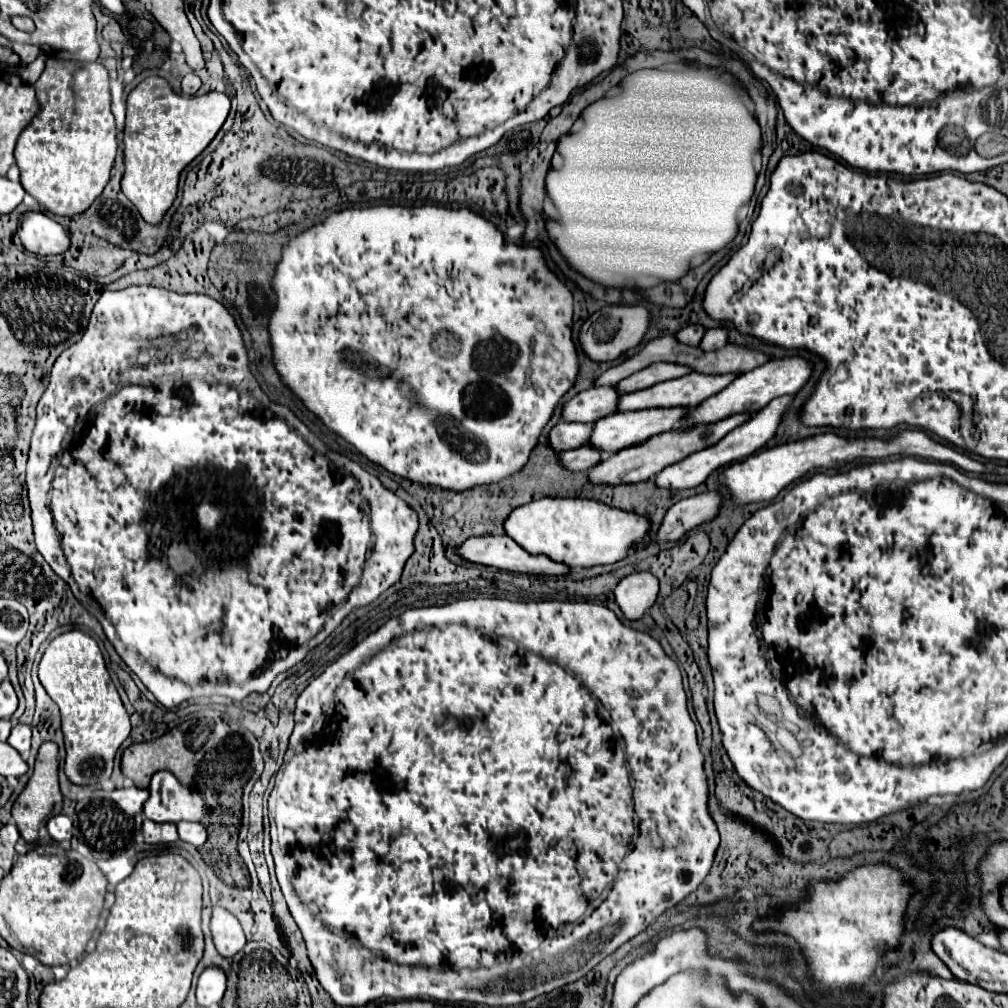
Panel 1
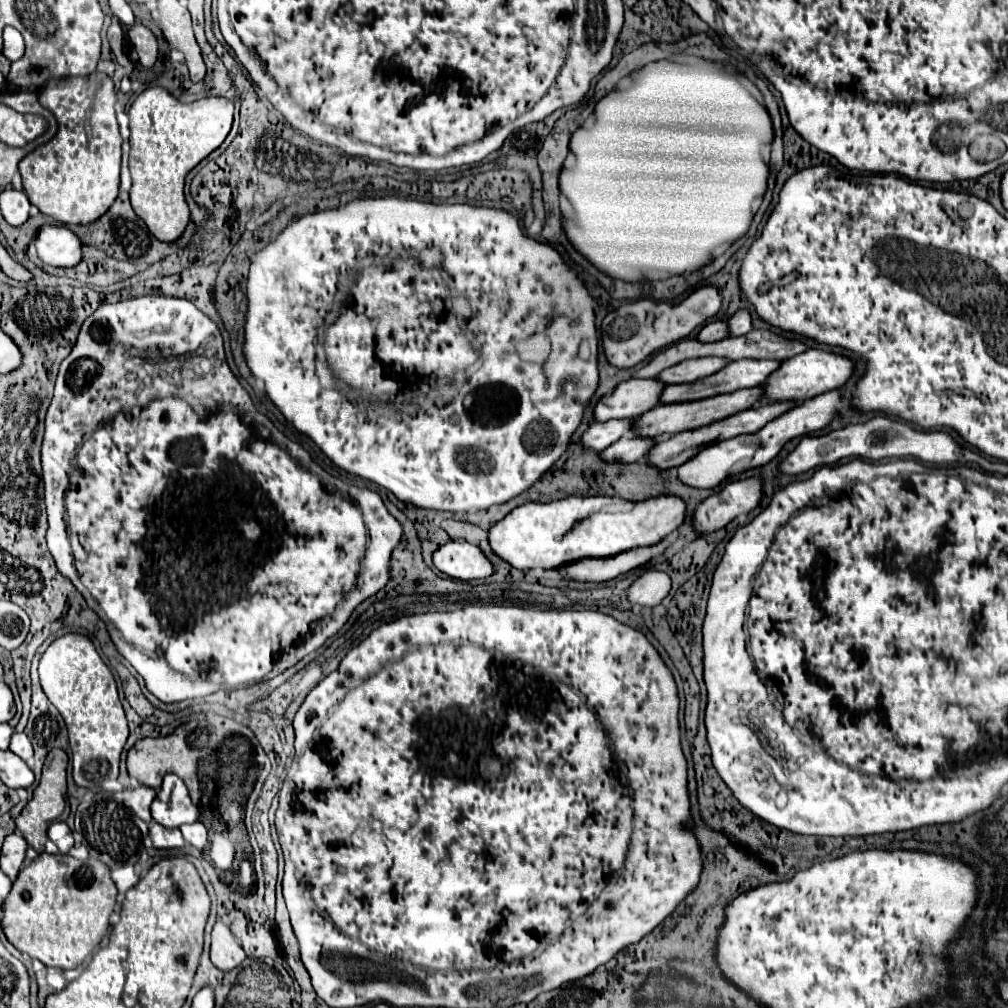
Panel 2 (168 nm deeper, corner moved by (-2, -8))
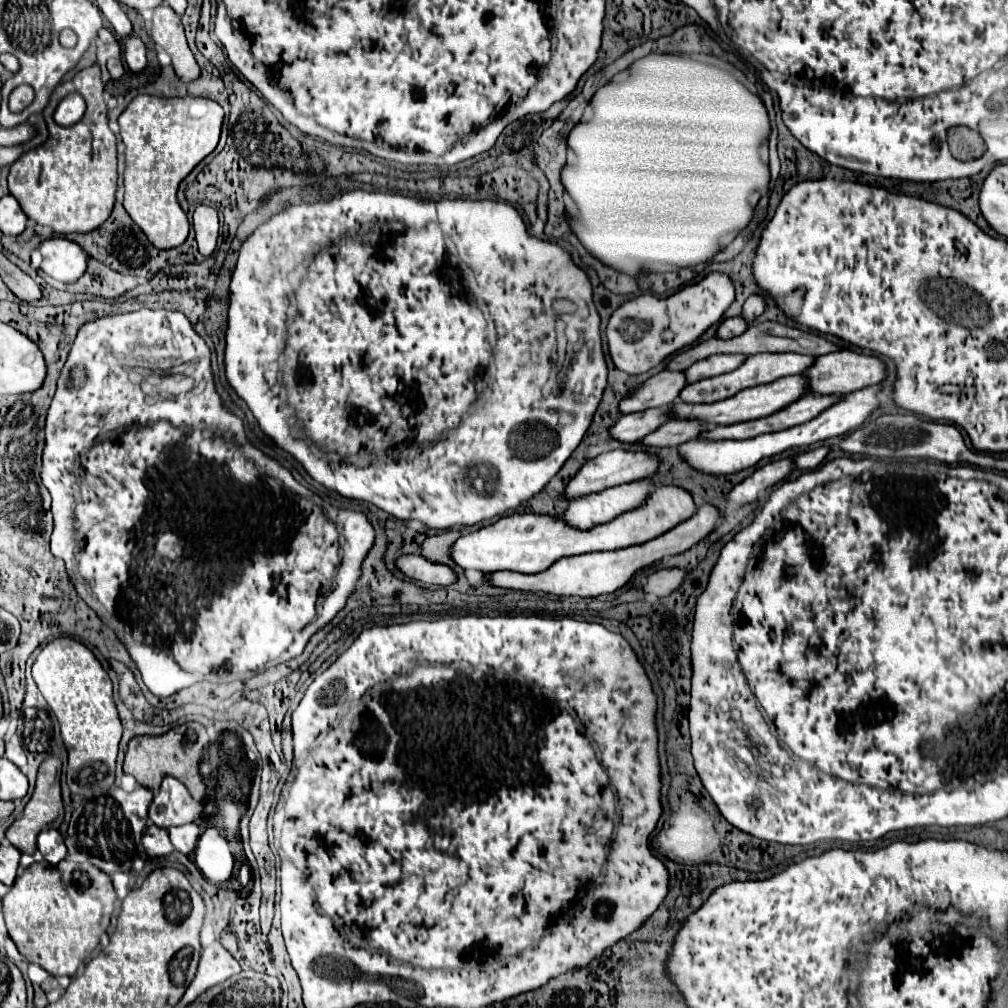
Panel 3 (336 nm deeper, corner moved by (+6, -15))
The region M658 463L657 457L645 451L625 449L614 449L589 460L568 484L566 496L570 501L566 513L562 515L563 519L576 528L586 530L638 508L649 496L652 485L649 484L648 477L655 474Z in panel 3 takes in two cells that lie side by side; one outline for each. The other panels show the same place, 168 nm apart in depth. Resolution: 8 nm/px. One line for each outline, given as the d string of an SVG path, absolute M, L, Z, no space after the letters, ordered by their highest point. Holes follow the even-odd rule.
M614 449L611 452L605 452L589 460L582 466L579 473L570 480L566 496L568 499L581 498L607 490L613 486L621 486L629 482L648 479L651 474L655 474L658 467L658 459L653 455L649 455L645 451L627 451L625 449Z
M643 479L613 486L581 498L573 498L562 517L570 525L586 530L596 524L605 524L628 510L638 508L644 504L651 489L652 485L648 479Z

